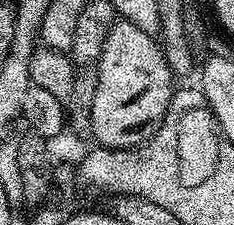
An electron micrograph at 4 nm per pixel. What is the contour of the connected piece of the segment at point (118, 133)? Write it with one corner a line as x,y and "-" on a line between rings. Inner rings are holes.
122,19
105,39
105,47
97,62
99,82
97,95
93,95
94,140
108,149
133,149
149,140
167,114
173,92
173,74
163,57
160,42
145,35
141,27

